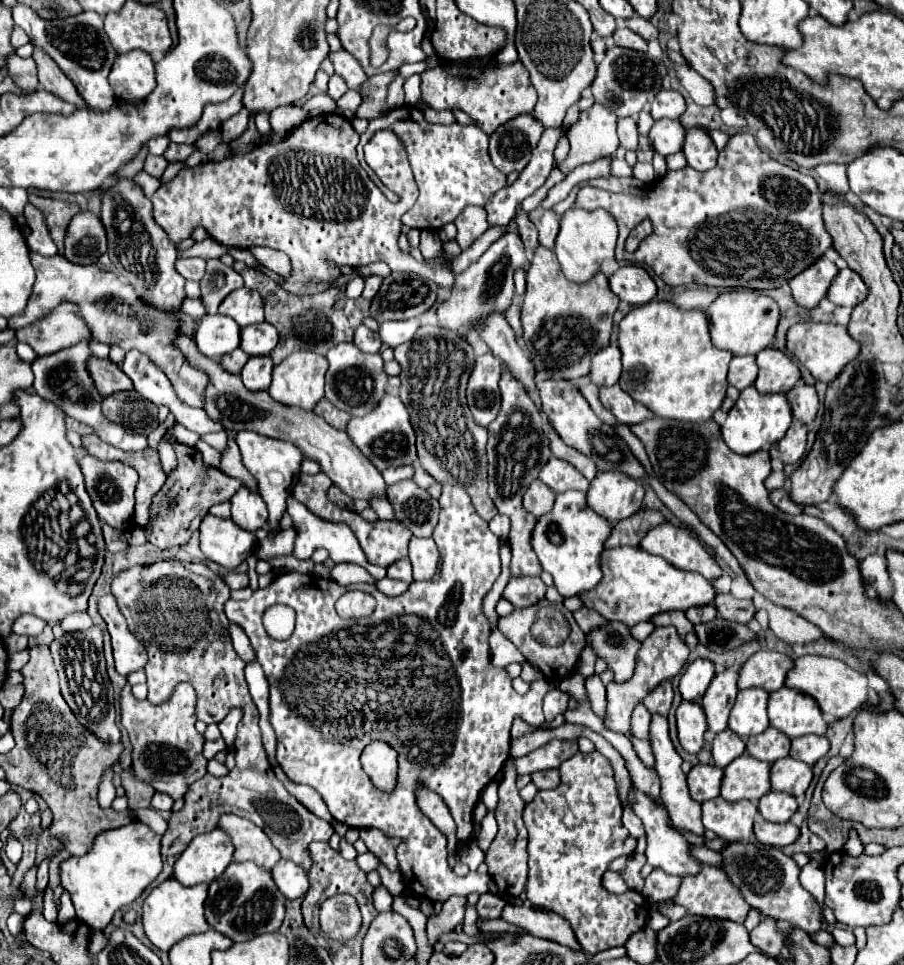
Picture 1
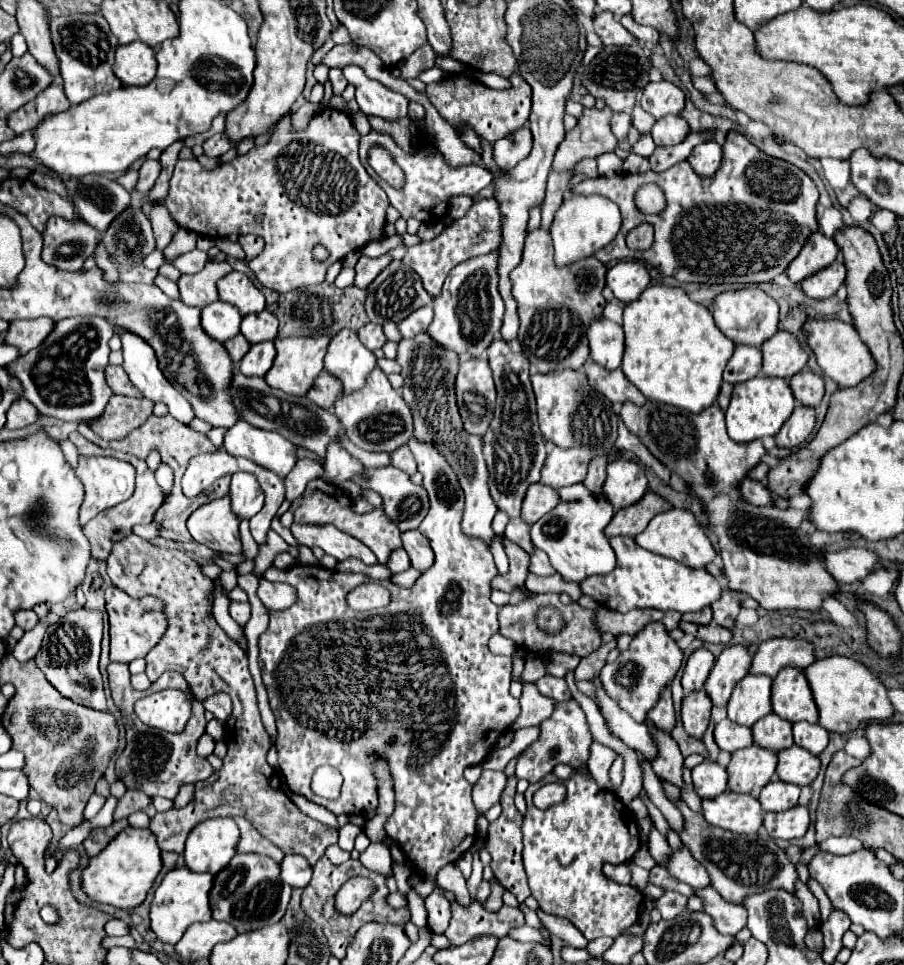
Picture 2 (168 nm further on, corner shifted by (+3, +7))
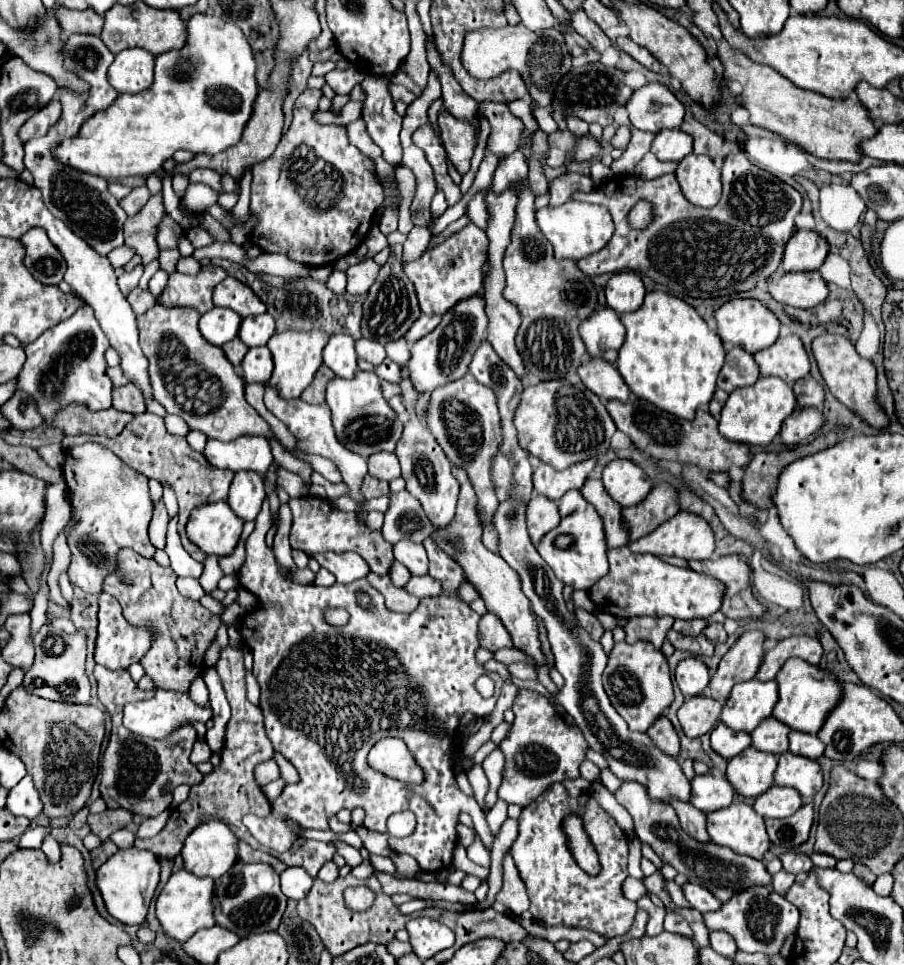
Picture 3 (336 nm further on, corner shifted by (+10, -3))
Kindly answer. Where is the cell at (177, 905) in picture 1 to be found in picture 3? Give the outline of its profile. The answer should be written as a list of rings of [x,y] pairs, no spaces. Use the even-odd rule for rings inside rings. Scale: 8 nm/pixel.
[[[178,870],[170,876],[166,886],[162,888],[158,900],[156,900],[156,916],[164,928],[164,932],[178,940],[186,942],[196,930],[200,928],[210,928],[214,926],[214,904],[212,904],[212,888],[214,880],[212,878],[198,878],[190,874],[188,870]]]

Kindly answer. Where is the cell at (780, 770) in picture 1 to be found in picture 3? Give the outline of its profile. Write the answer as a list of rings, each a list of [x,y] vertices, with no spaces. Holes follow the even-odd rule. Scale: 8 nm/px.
[[[790,752],[778,758],[774,784],[796,788],[802,794],[802,798],[812,798],[822,788],[822,782],[824,774],[816,760],[802,758]]]

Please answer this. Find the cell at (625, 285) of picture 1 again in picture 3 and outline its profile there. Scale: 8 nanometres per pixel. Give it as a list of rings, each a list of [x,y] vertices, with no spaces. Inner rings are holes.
[[[634,272],[614,274],[608,280],[604,290],[606,290],[608,306],[612,310],[616,310],[618,314],[638,310],[644,302],[644,294],[646,294],[646,288],[644,288],[640,276]]]

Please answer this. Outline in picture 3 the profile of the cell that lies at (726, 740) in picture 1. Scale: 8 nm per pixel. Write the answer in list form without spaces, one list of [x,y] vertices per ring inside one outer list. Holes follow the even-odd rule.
[[[718,722],[712,730],[712,748],[726,760],[738,756],[744,748],[750,746],[748,732],[734,732],[724,722]]]

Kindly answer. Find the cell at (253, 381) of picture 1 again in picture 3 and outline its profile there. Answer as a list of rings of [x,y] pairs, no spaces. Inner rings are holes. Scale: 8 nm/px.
[[[268,346],[250,348],[242,360],[242,368],[244,368],[246,382],[268,382],[272,376],[272,368],[274,368]]]

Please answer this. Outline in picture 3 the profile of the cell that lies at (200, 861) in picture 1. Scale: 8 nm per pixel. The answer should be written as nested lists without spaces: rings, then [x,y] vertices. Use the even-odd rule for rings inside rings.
[[[204,822],[186,838],[182,858],[188,872],[220,878],[238,860],[238,838],[226,822]]]

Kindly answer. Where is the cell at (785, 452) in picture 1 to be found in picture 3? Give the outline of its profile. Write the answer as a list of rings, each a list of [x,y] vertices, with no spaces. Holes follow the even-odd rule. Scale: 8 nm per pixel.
[[[794,408],[794,414],[786,418],[780,430],[780,440],[784,444],[800,444],[810,434],[814,434],[820,426],[826,424],[826,416],[816,408]]]

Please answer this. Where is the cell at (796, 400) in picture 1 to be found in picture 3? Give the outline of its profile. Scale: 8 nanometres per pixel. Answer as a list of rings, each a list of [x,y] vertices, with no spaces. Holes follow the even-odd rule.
[[[800,378],[794,384],[794,394],[798,400],[798,406],[812,406],[812,408],[822,408],[824,404],[824,388],[812,378]]]

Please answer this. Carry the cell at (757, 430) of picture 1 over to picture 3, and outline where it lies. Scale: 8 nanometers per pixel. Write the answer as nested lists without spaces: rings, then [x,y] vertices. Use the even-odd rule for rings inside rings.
[[[762,376],[754,386],[744,386],[734,390],[722,408],[722,416],[718,422],[718,430],[724,438],[742,442],[742,444],[770,444],[774,436],[780,432],[782,420],[792,414],[796,408],[796,396],[792,386],[774,376]],[[756,436],[756,438],[742,438]]]

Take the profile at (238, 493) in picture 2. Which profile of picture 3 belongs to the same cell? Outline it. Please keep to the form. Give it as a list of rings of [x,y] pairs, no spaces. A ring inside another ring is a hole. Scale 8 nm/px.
[[[248,470],[234,474],[228,494],[228,504],[242,520],[254,520],[260,512],[264,498],[266,492],[264,492],[262,476]]]

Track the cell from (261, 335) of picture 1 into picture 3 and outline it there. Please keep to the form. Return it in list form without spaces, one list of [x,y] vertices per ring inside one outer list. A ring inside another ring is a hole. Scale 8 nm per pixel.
[[[268,312],[262,316],[244,318],[240,332],[238,332],[240,340],[250,348],[252,346],[264,346],[272,334],[274,334],[274,318]]]

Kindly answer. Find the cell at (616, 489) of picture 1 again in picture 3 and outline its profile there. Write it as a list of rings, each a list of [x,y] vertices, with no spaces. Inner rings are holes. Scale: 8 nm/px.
[[[616,458],[604,468],[604,488],[620,506],[642,502],[652,490],[652,480],[632,460]]]

